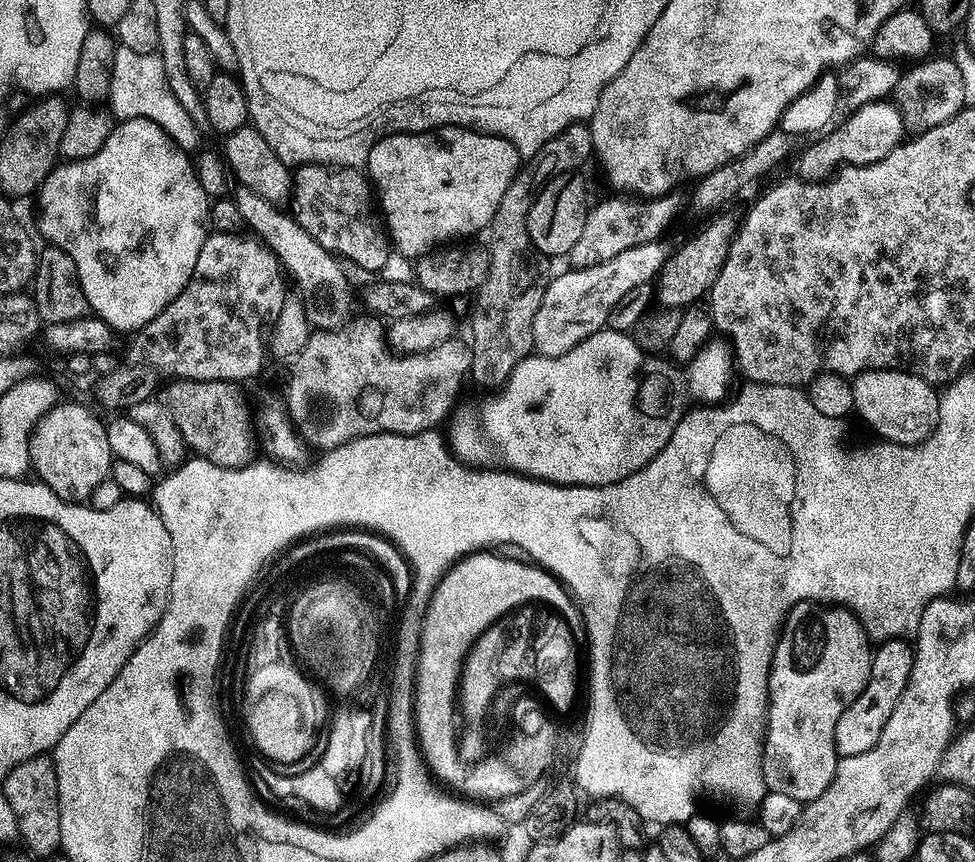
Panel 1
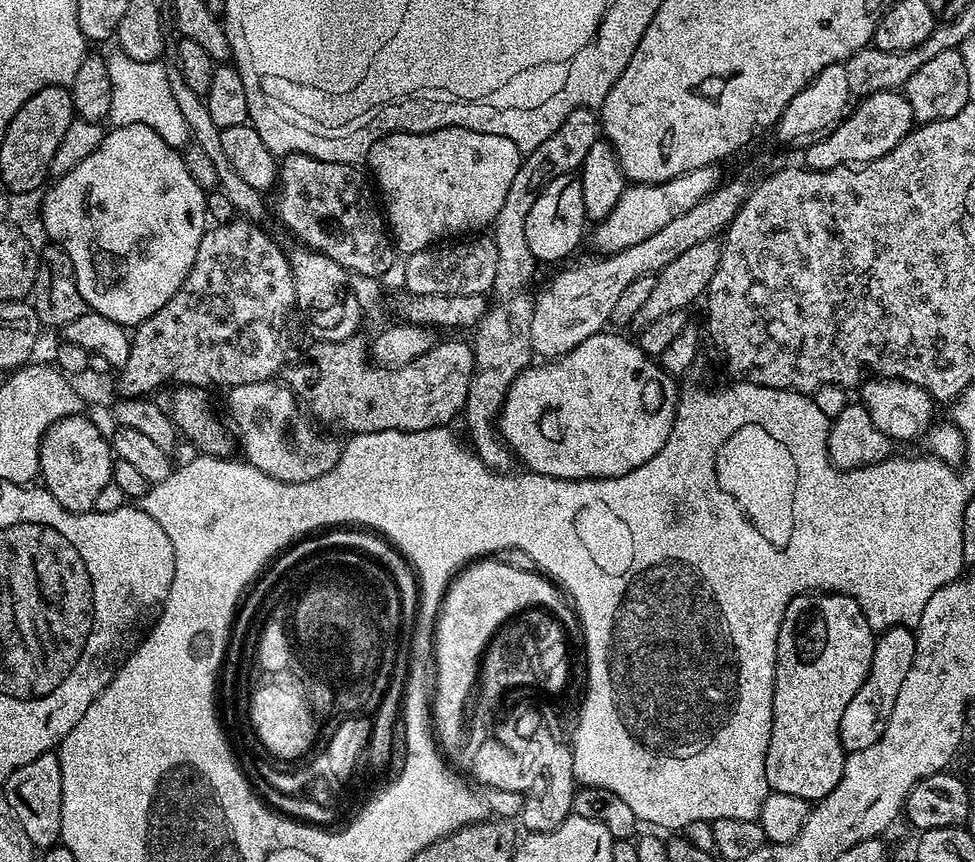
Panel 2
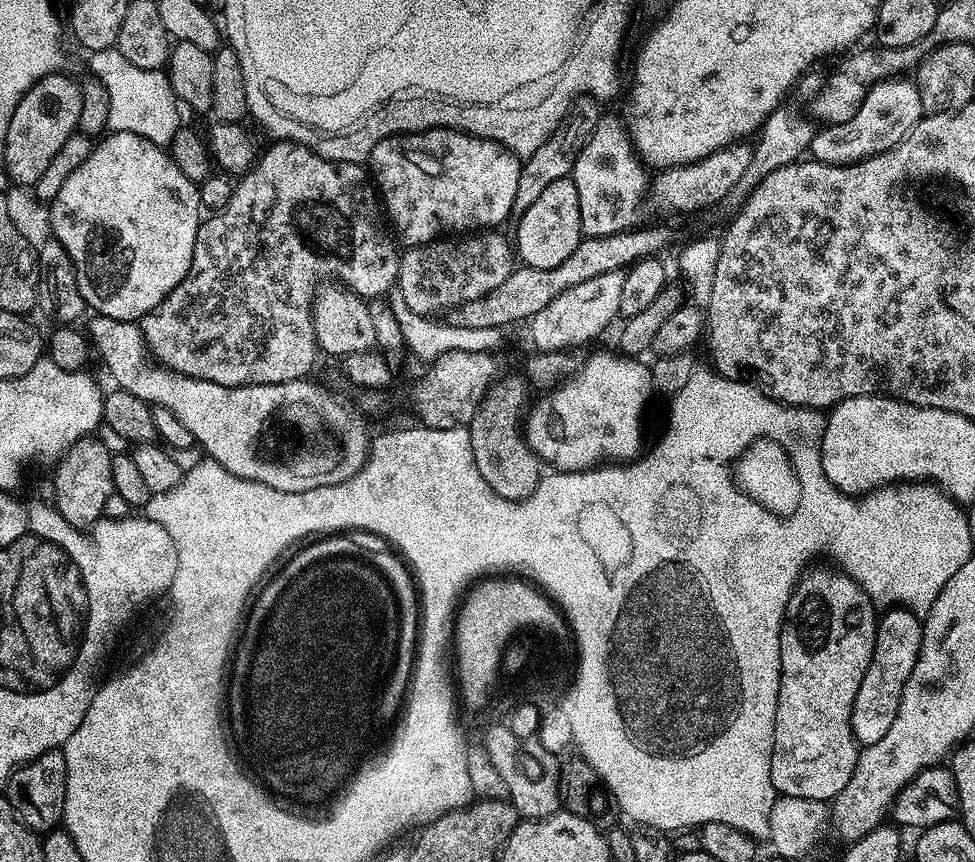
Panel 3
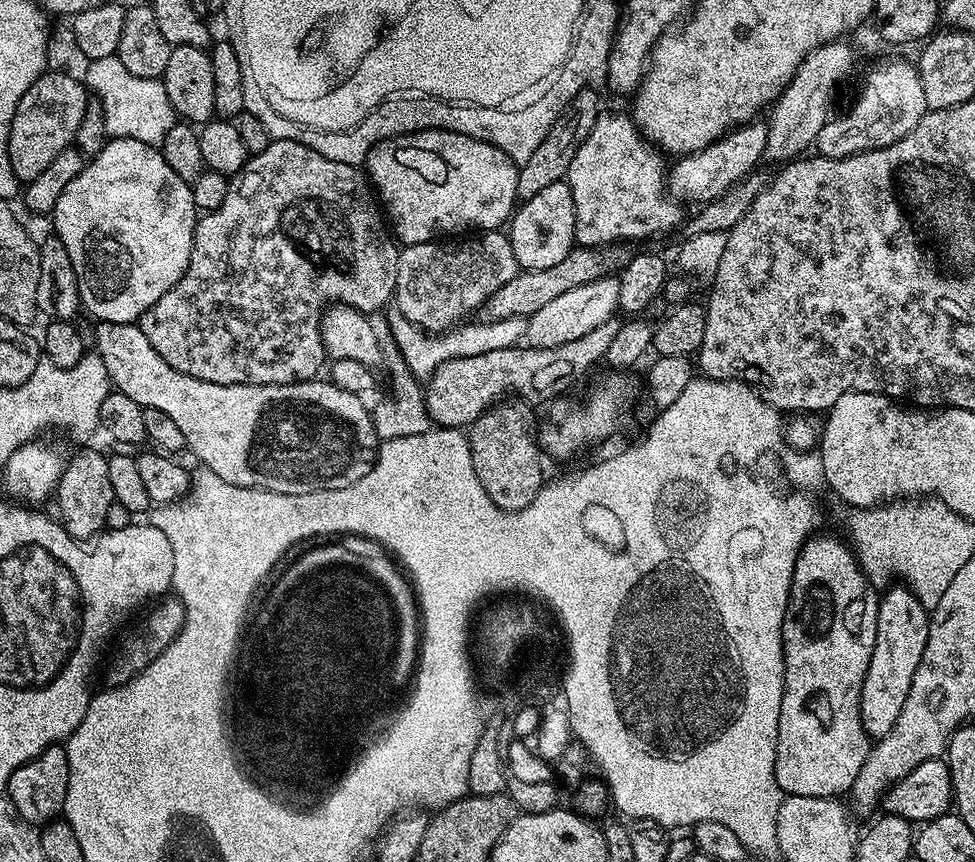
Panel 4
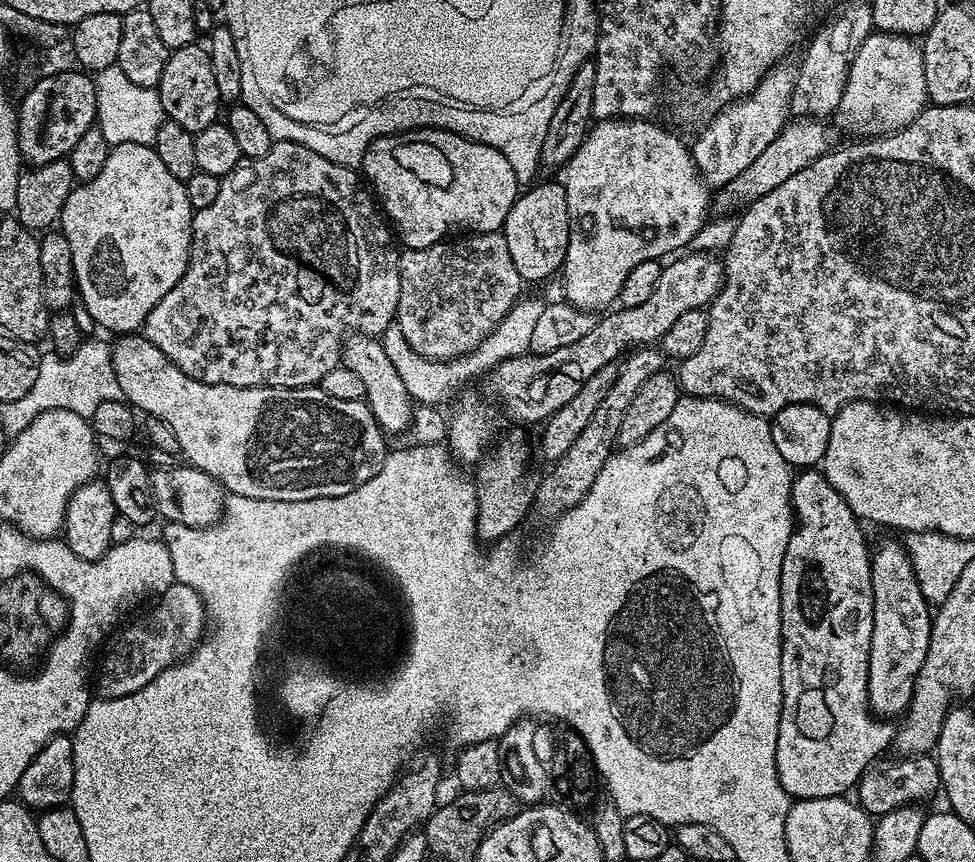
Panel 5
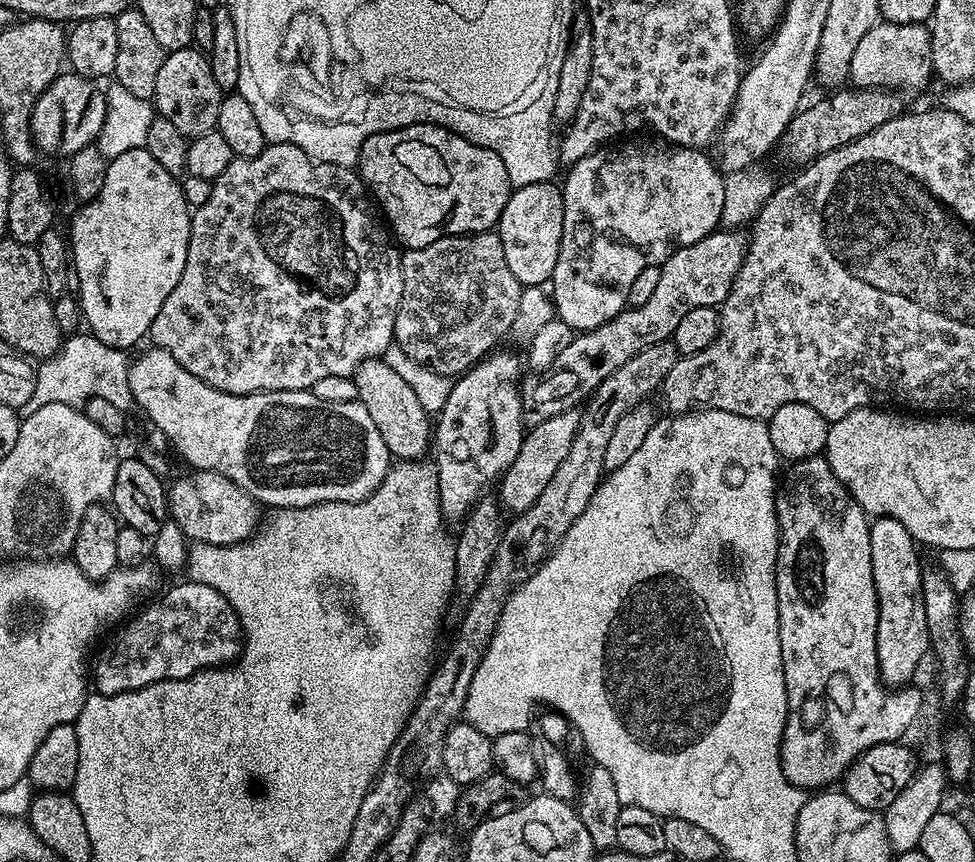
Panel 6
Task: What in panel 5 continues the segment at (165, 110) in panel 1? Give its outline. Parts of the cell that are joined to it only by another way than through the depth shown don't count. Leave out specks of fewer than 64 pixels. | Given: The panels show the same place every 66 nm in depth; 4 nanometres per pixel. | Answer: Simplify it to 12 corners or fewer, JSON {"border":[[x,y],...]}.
{"border":[[112,64],[95,73],[110,146],[150,144],[165,122],[157,89]]}

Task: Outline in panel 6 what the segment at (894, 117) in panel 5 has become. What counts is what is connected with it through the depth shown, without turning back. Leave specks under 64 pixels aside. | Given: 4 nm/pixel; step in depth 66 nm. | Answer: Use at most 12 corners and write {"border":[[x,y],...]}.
{"border":[[877,22],[854,49],[858,88],[931,81],[924,24]]}

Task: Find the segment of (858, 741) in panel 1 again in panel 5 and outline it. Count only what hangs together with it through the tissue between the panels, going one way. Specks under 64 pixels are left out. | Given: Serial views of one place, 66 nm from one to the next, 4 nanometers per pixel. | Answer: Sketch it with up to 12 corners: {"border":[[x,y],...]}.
{"border":[[908,549],[871,558],[868,706],[908,711],[933,613]]}

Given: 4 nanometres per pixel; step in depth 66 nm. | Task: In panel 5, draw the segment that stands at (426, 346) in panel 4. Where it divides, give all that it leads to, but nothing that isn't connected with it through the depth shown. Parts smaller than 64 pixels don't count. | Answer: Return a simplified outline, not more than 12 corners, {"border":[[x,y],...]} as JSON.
{"border":[[521,297],[467,356],[428,361],[395,322],[380,341],[419,405],[527,355],[543,299]]}

